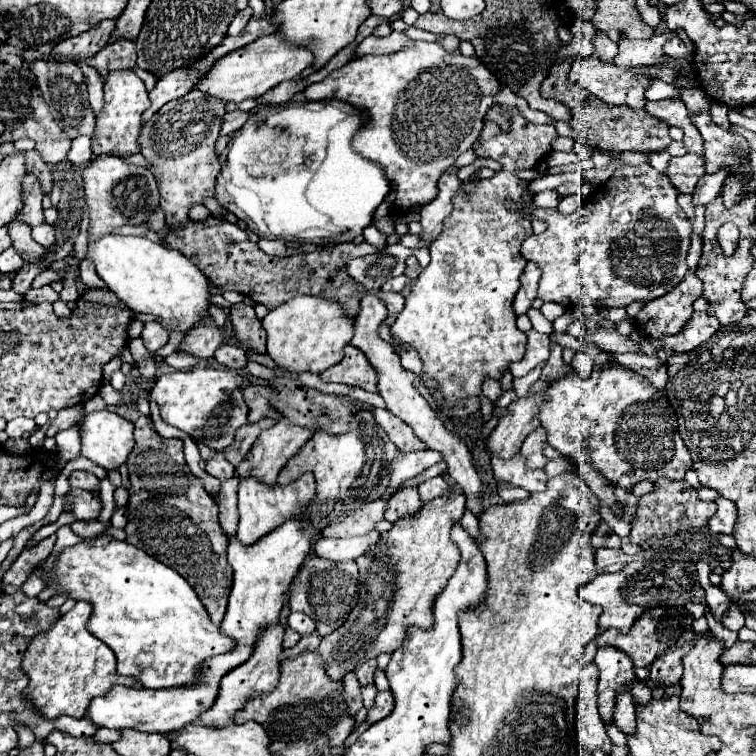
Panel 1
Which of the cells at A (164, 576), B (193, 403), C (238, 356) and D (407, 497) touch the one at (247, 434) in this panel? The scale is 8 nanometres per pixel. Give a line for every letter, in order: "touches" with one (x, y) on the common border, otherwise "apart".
A: apart
B: touches (234, 435)
C: apart
D: apart

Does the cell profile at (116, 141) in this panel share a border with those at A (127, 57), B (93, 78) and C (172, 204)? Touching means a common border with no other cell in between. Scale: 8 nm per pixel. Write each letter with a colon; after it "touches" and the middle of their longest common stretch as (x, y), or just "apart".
A: touches (121, 70)
B: touches (103, 98)
C: touches (137, 138)

